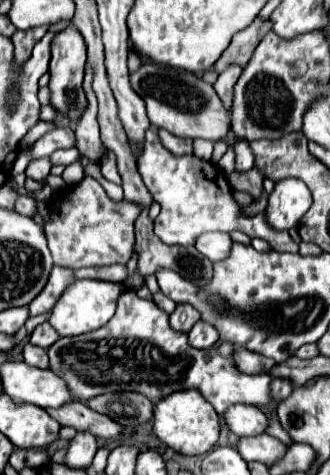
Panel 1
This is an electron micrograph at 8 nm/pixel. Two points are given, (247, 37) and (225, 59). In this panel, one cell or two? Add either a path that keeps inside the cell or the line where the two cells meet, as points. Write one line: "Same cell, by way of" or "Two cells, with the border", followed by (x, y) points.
Same cell, by way of (236, 47)

